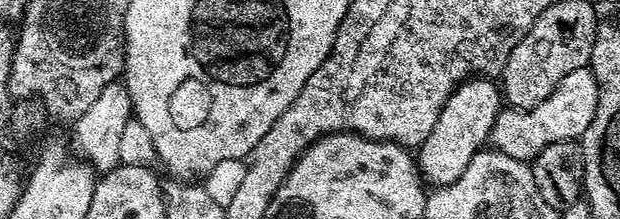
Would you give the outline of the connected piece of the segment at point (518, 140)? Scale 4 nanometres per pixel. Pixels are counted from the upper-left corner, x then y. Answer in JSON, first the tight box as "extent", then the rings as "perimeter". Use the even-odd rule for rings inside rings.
{"extent":[490,65,599,160],"perimeter":[[[590,65],[577,68],[577,72],[569,72],[569,76],[565,76],[558,88],[545,100],[541,100],[541,104],[528,110],[500,109],[495,127],[491,129],[490,145],[505,156],[530,160],[549,144],[582,139],[589,124],[593,124],[598,95],[599,85]]]}

